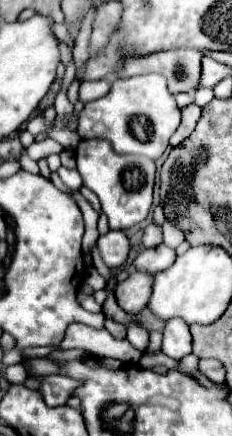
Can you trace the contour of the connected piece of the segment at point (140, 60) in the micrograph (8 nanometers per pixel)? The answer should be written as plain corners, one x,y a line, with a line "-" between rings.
173,49
147,57
129,55
119,71
119,77
161,73
167,77
171,93
189,93
199,87
201,57
201,51
197,49

